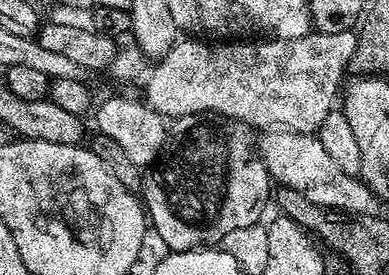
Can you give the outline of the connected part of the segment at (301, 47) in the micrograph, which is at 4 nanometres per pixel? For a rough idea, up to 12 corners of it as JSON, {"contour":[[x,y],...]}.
{"contour":[[354,31],[179,38],[146,77],[164,118],[315,134]]}

